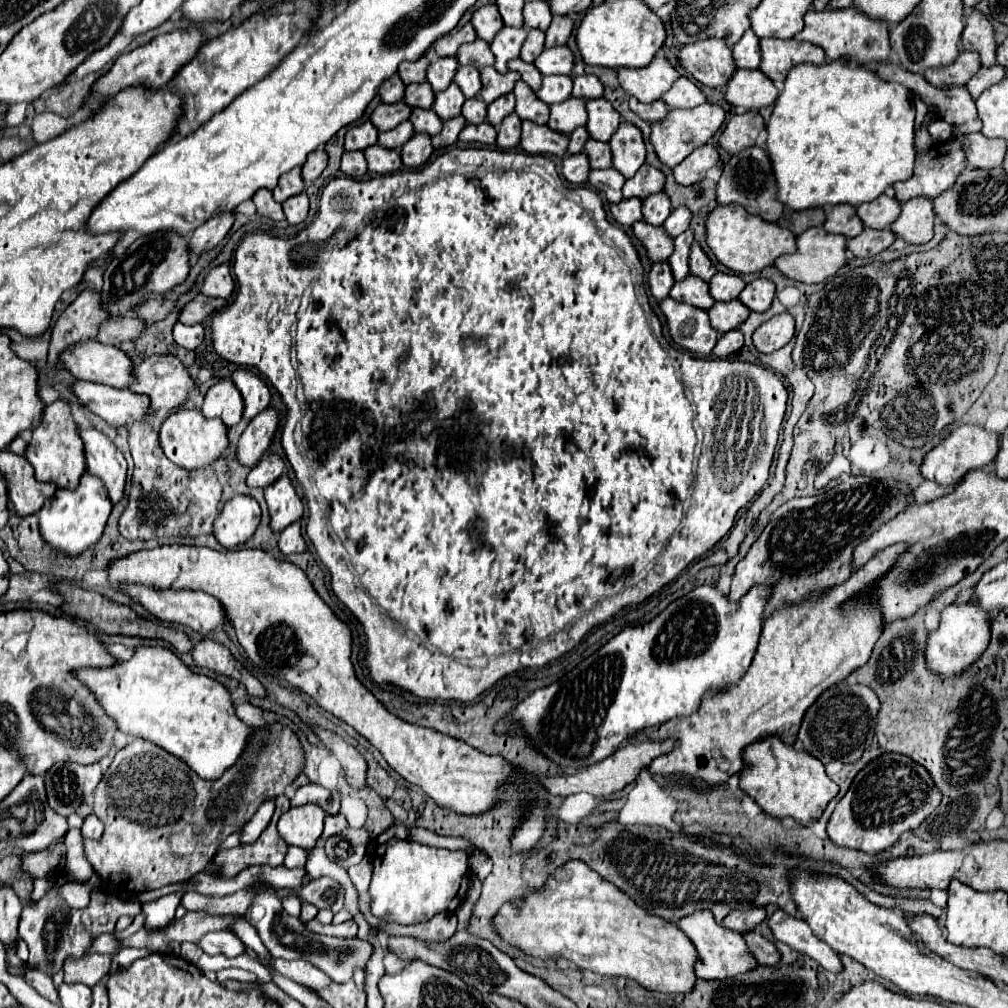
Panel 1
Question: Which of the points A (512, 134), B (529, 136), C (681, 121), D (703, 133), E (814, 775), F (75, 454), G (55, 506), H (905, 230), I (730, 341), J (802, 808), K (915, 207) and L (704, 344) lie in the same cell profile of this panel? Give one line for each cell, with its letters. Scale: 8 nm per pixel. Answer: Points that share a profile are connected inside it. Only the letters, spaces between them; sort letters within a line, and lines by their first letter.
A
B
C D
E J
F
G
H K
I
L

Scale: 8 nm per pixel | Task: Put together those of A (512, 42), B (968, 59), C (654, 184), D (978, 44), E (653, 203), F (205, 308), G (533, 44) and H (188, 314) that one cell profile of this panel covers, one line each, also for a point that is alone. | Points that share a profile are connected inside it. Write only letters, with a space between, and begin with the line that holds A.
A
B
C
D
E
F H
G

